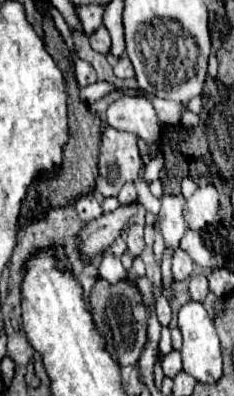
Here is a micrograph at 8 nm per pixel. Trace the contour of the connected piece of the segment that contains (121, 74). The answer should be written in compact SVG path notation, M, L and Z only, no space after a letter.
M121 55L121 57L119 57L119 63L117 63L113 69L115 69L115 75L117 75L119 79L131 79L131 77L135 77L133 65L131 65L131 61L129 61L127 55Z

